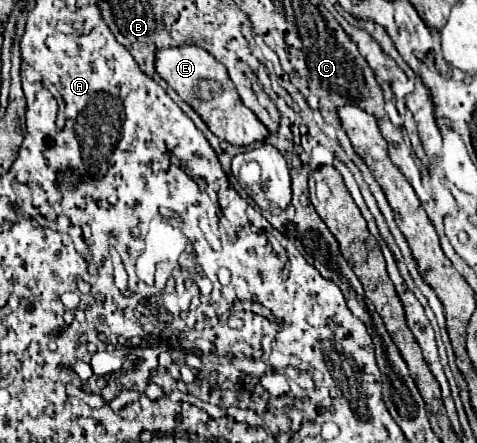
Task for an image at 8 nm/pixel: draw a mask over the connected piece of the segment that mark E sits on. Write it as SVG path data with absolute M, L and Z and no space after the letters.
M179 46L157 52L157 74L203 118L209 130L229 144L249 146L263 142L269 136L269 130L263 122L241 102L235 84L231 82L227 68L215 60L207 50L199 46Z

